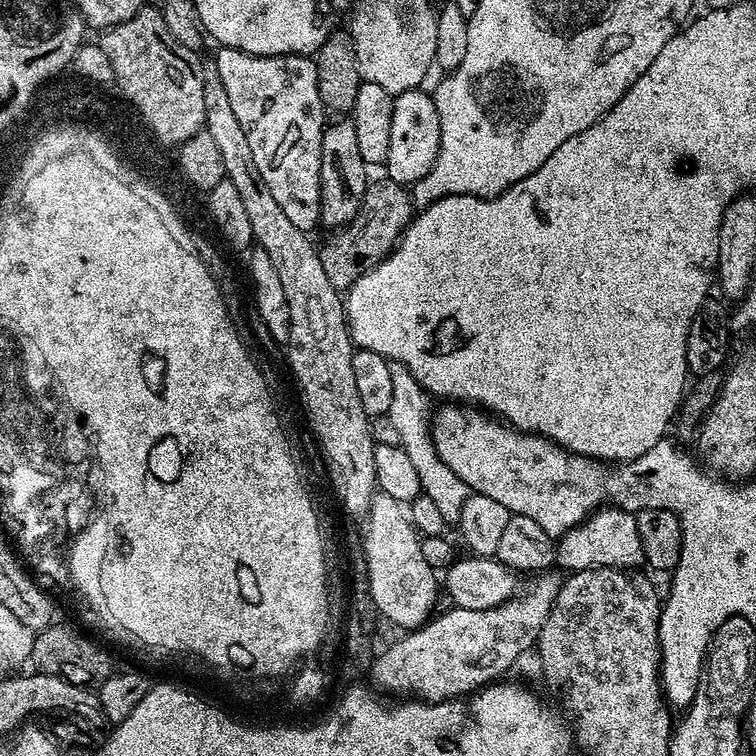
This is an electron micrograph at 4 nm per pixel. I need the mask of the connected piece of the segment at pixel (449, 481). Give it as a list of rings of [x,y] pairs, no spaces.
[[[393,363],[390,370],[390,379],[392,379],[395,389],[390,397],[388,413],[392,415],[395,421],[401,421],[398,428],[401,438],[399,446],[402,450],[406,450],[407,456],[410,457],[410,463],[414,465],[414,471],[418,473],[420,491],[430,498],[430,502],[434,502],[434,506],[438,506],[438,514],[442,514],[445,522],[459,521],[462,506],[468,501],[470,490],[466,486],[466,482],[462,482],[462,478],[458,478],[458,474],[454,474],[454,470],[450,470],[450,466],[446,466],[446,462],[442,462],[442,458],[438,458],[438,450],[432,441],[433,407],[426,406],[422,412],[410,412],[406,417],[402,416],[402,410],[400,409],[404,388],[406,388],[406,396],[412,404],[424,406],[427,402],[430,402],[430,397],[425,392],[424,387],[416,381],[414,374],[410,374],[410,370],[405,364]]]

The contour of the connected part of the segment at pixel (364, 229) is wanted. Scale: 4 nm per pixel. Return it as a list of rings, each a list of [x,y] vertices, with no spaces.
[[[381,178],[381,180],[373,179],[369,183],[366,194],[358,206],[358,214],[354,214],[354,218],[349,224],[345,224],[335,234],[329,235],[332,237],[325,244],[321,243],[319,245],[322,266],[326,270],[326,278],[330,278],[330,286],[347,290],[351,288],[354,282],[358,282],[358,278],[362,278],[374,266],[378,266],[383,262],[390,255],[392,249],[400,243],[401,236],[404,235],[405,230],[412,223],[413,215],[414,205],[412,197],[405,185],[387,178]]]

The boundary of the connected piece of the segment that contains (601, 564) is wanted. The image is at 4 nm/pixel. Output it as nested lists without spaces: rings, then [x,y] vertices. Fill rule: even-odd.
[[[604,506],[584,519],[581,519],[575,528],[568,529],[559,537],[556,564],[565,573],[581,572],[587,568],[621,569],[622,559],[626,554],[640,556],[642,542],[638,538],[638,522],[633,513],[621,512],[615,506]]]

